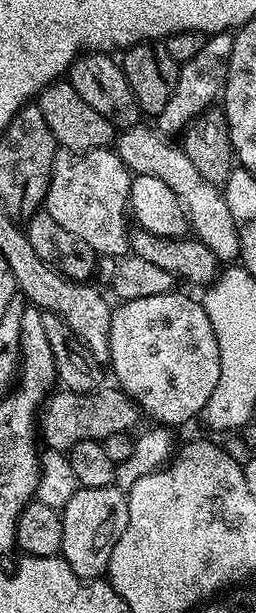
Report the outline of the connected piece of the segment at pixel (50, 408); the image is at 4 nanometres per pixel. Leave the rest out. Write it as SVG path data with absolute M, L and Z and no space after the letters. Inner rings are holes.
M100 386L93 392L55 390L48 395L37 416L37 432L47 448L70 453L77 442L105 441L113 434L134 433L141 409L118 386Z

